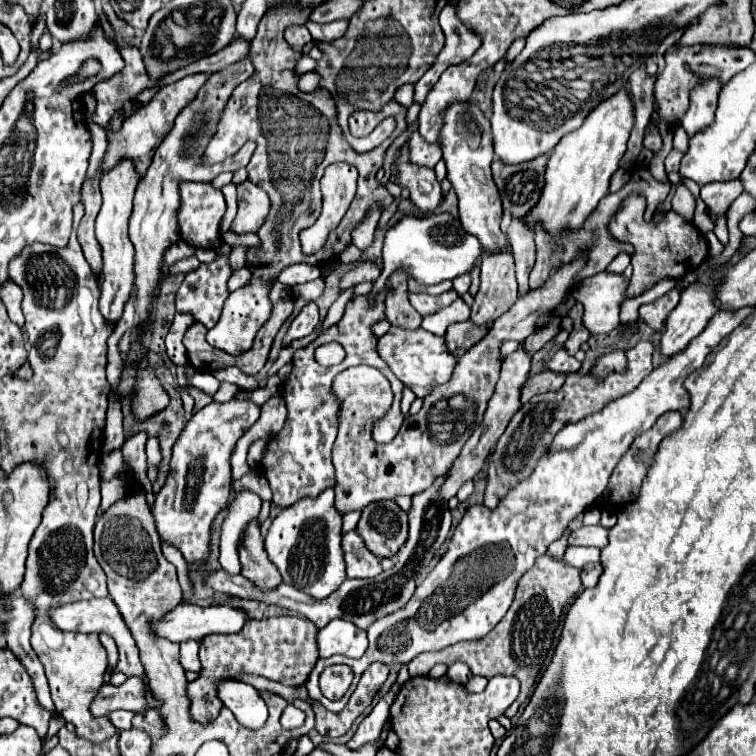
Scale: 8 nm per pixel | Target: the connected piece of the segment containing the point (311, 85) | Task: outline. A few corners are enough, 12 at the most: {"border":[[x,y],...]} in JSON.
{"border":[[315,70],[301,76],[299,88],[313,92],[321,76]]}

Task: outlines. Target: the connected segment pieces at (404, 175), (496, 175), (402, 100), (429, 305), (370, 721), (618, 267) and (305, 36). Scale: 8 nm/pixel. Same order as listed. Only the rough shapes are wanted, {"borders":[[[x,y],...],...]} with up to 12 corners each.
{"borders":[[[409,142],[395,166],[397,184],[411,202],[435,212],[445,200],[441,184],[427,166],[409,162]],[[547,156],[491,164],[503,208],[523,218],[543,190]],[[413,84],[397,90],[395,100],[403,106],[413,104]],[[455,290],[439,296],[409,294],[421,316],[435,314],[457,300]],[[399,684],[377,702],[363,718],[353,738],[351,750],[381,738]],[[621,252],[607,266],[611,272],[623,272],[631,263],[631,256]],[[303,24],[285,30],[285,40],[301,50],[311,42],[311,34]]]}

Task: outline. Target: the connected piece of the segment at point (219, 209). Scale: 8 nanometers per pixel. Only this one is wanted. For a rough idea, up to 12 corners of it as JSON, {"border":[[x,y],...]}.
{"border":[[181,182],[181,240],[217,250],[227,208],[211,182]]}

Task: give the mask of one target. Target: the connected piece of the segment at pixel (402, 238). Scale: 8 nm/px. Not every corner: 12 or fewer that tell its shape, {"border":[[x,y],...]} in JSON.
{"border":[[451,214],[405,216],[383,240],[383,272],[421,284],[469,272],[477,238]]}

